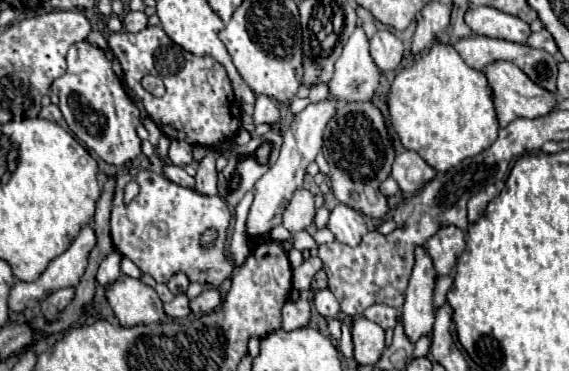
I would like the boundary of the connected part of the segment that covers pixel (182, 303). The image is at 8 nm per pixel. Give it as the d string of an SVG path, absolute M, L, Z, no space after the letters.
M177 294L173 302L165 304L165 314L171 316L171 318L177 318L177 320L183 320L187 316L191 316L191 308L189 308L189 298L185 294Z

